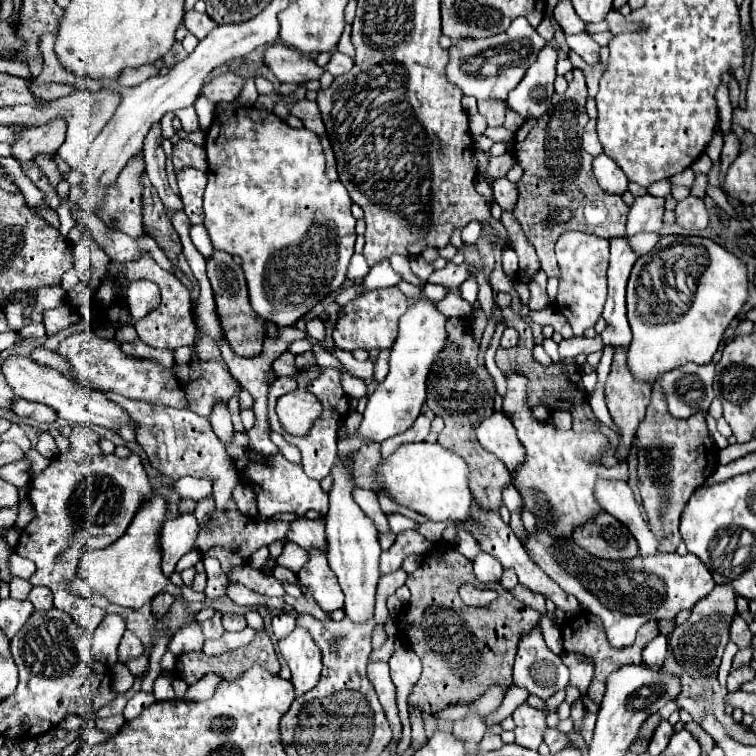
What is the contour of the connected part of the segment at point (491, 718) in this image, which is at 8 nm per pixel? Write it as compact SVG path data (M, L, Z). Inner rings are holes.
M511 687L507 693L505 693L505 699L503 699L503 703L501 703L501 707L495 711L495 713L491 713L491 715L487 715L485 717L485 721L487 721L487 725L491 725L491 723L499 723L501 719L505 719L505 717L509 717L521 703L525 703L525 699L529 697L529 693L525 691L525 689L519 689L519 687Z

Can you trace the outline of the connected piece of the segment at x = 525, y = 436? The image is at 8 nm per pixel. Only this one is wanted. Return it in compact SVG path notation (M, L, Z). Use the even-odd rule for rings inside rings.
M519 373L505 375L507 391L503 395L503 413L513 421L517 437L525 447L525 461L515 471L515 489L523 499L523 507L535 515L535 527L547 531L551 537L571 539L577 527L593 521L603 513L603 507L595 499L597 479L627 481L627 465L605 467L601 455L607 449L607 437L603 433L575 433L563 431L547 421L537 421L533 407L527 399L527 377Z

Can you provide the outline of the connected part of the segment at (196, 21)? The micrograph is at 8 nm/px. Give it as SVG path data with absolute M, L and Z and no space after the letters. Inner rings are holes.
M187 11L185 13L185 25L197 39L203 39L211 29L217 27L217 23L209 15L197 13L197 11Z

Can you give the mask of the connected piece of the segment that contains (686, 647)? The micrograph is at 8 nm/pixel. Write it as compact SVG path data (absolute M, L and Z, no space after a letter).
M715 585L715 589L703 597L693 609L685 623L677 625L669 635L675 661L683 671L689 671L693 679L711 677L717 673L723 649L729 641L729 623L735 615L735 593L729 585Z

